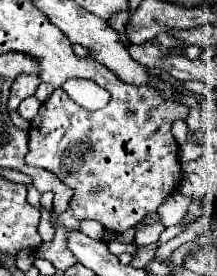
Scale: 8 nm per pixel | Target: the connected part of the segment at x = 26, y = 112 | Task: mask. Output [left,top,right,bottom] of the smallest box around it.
[17,97,41,121]

